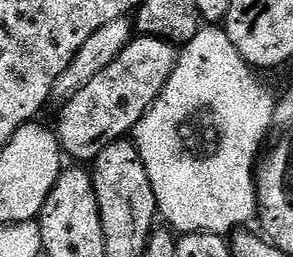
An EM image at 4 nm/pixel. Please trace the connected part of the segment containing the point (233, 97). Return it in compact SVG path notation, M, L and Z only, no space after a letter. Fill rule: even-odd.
M202 25L201 31L191 41L184 43L180 47L177 63L171 72L171 80L167 80L163 92L155 100L153 107L143 115L139 120L139 124L134 126L131 131L132 141L135 143L139 156L147 168L147 176L151 180L151 188L155 192L158 215L163 219L163 222L165 218L164 225L178 235L211 232L212 234L229 236L238 228L248 227L250 225L249 221L252 218L254 221L258 217L259 207L257 204L255 167L258 165L259 155L266 145L265 137L268 136L269 130L271 131L273 126L275 98L274 95L269 95L268 88L256 76L258 77L254 67L245 62L243 56L239 56L239 48L235 48L235 44L231 44L231 36L227 36L227 32L220 25Z

